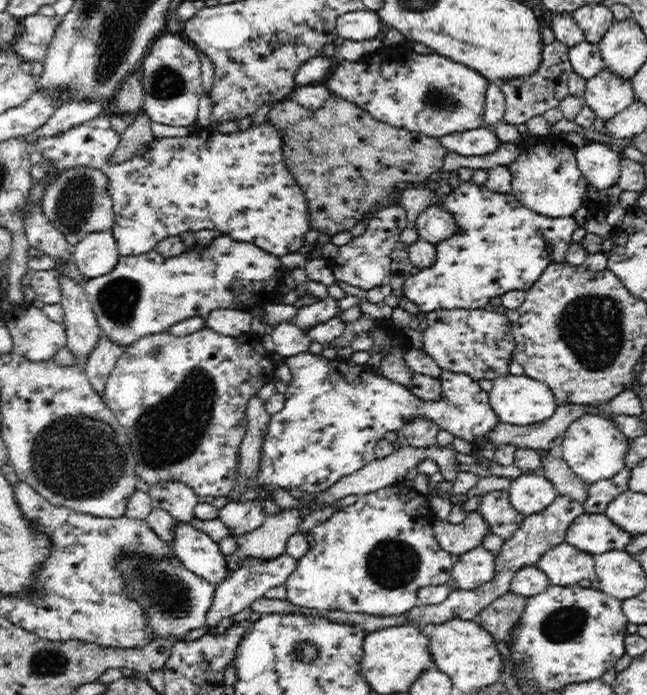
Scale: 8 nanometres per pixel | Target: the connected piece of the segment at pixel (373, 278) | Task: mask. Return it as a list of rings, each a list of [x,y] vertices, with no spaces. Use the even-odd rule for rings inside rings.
[[[398,205],[380,209],[368,220],[368,227],[364,234],[356,236],[346,245],[339,246],[338,256],[329,261],[338,282],[344,282],[350,286],[356,286],[363,291],[376,288],[378,285],[388,285],[390,273],[390,254],[395,247],[399,246],[399,239],[406,228],[406,211]]]

